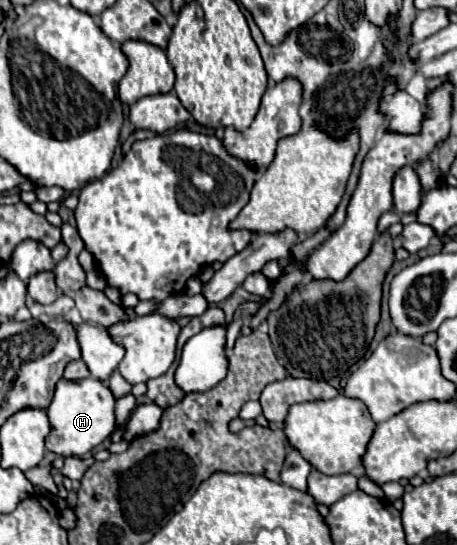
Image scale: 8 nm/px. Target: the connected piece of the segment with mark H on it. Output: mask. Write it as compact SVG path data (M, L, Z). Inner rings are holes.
M92 377L80 379L80 381L60 379L56 383L52 403L46 409L48 421L52 425L46 437L46 449L62 457L86 455L116 429L114 405L116 405L116 399L112 397L110 389L104 383L100 383L100 379L92 379Z

